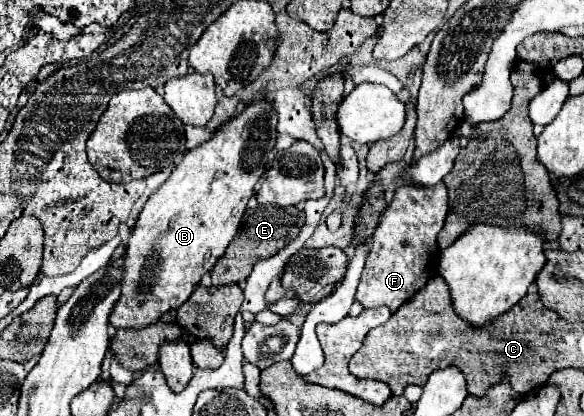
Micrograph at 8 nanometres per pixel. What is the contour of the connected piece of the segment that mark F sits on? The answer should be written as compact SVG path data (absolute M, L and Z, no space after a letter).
M444 181L436 183L434 187L420 187L412 183L400 185L380 215L380 221L370 239L356 301L360 301L364 307L386 305L392 311L398 311L400 305L412 299L412 295L416 295L416 291L428 283L430 275L436 275L440 259L436 237L444 227L446 211L448 189Z

